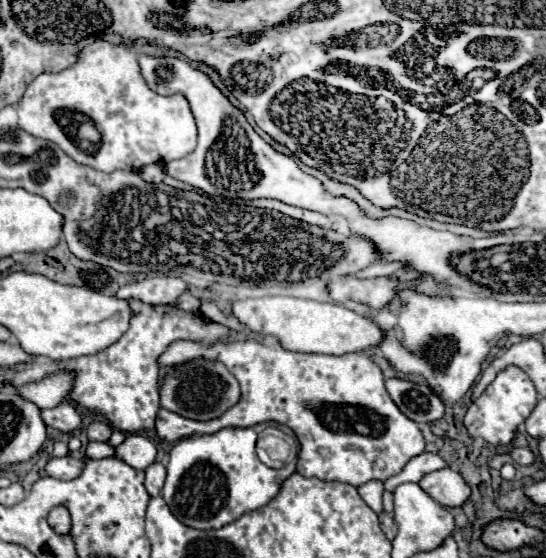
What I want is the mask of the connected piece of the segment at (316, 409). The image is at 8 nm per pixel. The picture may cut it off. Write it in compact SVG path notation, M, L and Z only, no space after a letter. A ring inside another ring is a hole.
M178 340L158 356L158 366L176 366L194 358L220 360L226 364L240 382L242 398L224 416L210 422L194 422L160 408L156 432L166 442L178 442L194 434L212 434L222 428L246 428L270 420L294 430L300 442L298 474L352 486L370 480L384 482L402 472L408 460L424 452L424 436L418 424L408 420L392 402L384 388L380 368L368 360L366 354L302 354L284 350L280 342L264 346L258 340L214 344Z

